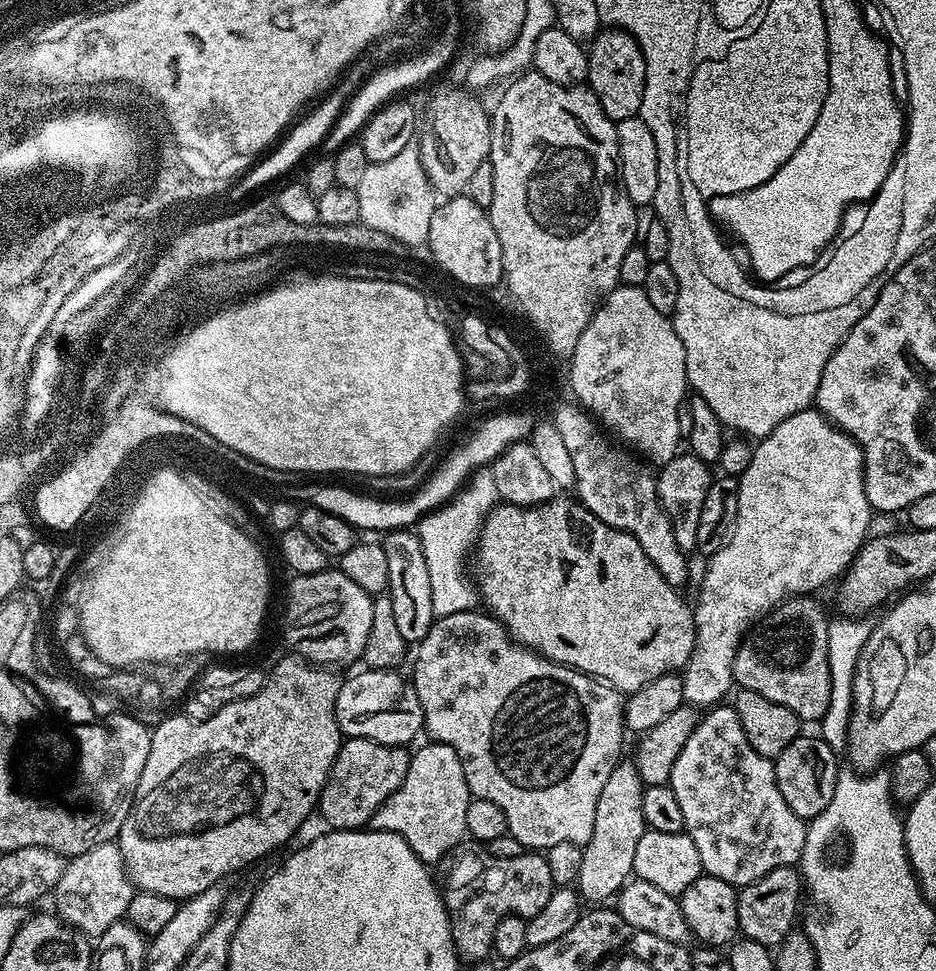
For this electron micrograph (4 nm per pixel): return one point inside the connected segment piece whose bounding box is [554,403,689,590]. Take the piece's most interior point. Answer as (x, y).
(610, 483)

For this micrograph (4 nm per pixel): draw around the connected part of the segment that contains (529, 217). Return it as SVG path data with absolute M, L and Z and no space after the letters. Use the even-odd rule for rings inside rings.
M534 70L525 71L517 75L507 85L508 89L500 96L496 109L491 109L490 119L492 133L490 134L490 150L488 159L494 170L494 202L486 209L490 222L494 226L494 234L498 234L498 246L502 246L502 262L508 269L508 277L515 288L517 305L527 305L533 319L545 328L545 335L553 340L553 348L559 358L571 357L572 351L578 346L578 338L582 338L582 330L592 321L592 315L613 288L620 284L620 271L622 270L622 257L626 250L630 250L637 243L638 228L636 232L637 205L632 203L626 194L624 185L620 182L620 169L618 167L618 134L616 124L602 110L598 98L587 86L573 86L567 88L558 82L550 82L542 78Z

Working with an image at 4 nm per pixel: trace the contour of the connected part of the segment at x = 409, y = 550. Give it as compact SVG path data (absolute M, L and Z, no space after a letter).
M412 530L389 531L383 537L382 545L389 566L386 594L394 602L394 623L404 640L419 642L426 638L434 619L430 602L430 574L426 570L426 558L422 558L420 539Z

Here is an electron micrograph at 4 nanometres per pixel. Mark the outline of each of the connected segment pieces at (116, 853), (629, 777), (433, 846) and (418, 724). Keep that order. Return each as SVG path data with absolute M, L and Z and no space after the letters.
M119 843L99 844L67 861L62 878L54 889L54 912L68 927L95 938L114 926L114 922L127 917L133 891L134 885L128 877Z
M632 762L617 764L610 778L606 778L606 786L602 786L598 807L594 810L594 834L590 834L590 842L583 845L582 870L578 881L578 891L587 903L589 900L589 905L600 906L611 901L633 875L634 850L638 847L638 838L642 838L646 830L642 818L645 787Z
M427 743L422 745L417 752L411 753L402 786L394 790L394 794L390 794L390 798L386 798L386 802L382 802L382 806L372 815L370 828L374 832L398 834L408 843L410 850L418 854L423 864L435 866L447 852L455 853L461 847L459 846L460 839L465 839L466 806L470 793L466 786L466 774L462 774L462 762L458 762L458 754L454 754L454 750L445 744Z
M360 670L357 676L345 679L338 690L336 699L336 717L341 733L345 737L366 738L379 744L389 744L395 748L411 745L411 740L416 735L421 735L424 726L424 715L422 706L418 702L418 694L412 689L411 683L407 679L400 677L401 673L396 670Z

